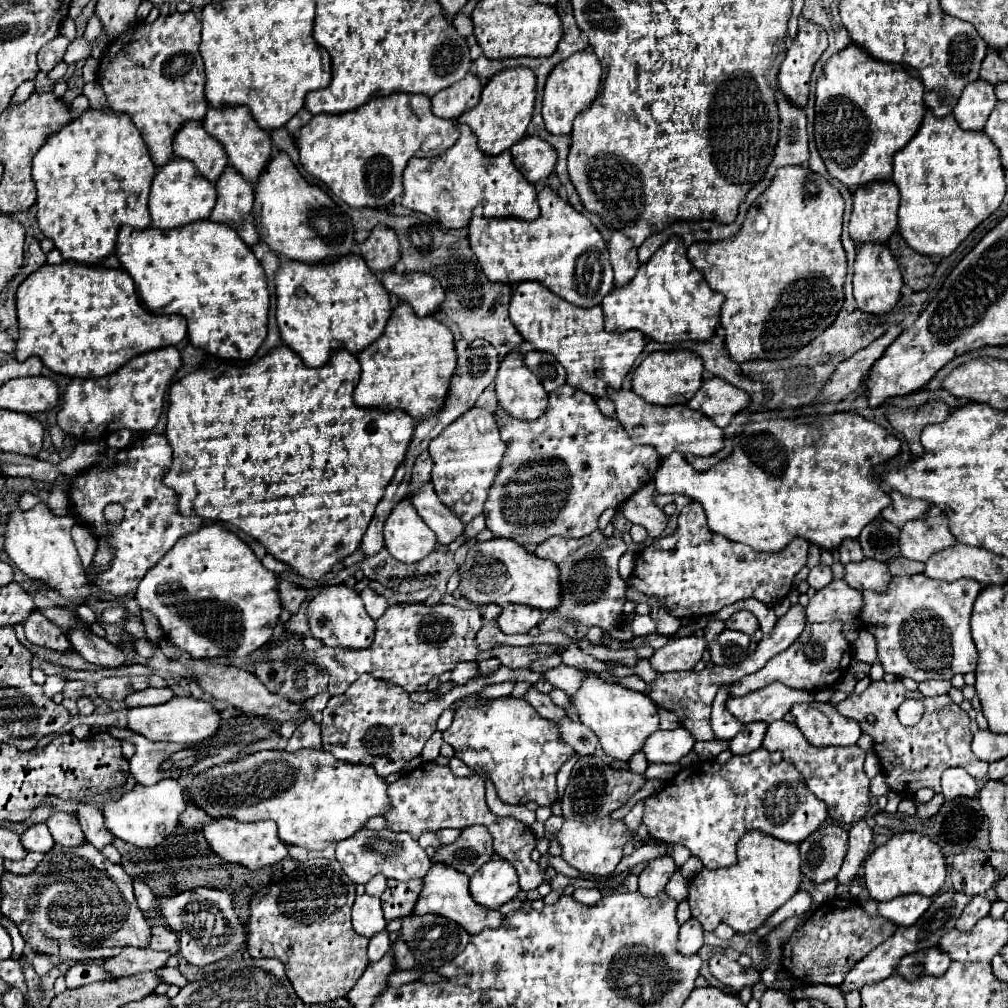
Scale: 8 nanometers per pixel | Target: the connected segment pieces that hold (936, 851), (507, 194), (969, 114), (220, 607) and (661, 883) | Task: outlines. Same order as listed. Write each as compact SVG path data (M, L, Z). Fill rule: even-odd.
M903 831L895 833L885 845L877 847L865 861L865 881L871 897L875 901L891 901L893 897L905 893L921 893L925 897L933 897L945 883L947 865L941 849L919 831Z
M453 119L459 129L457 143L447 149L437 159L411 157L403 173L403 197L401 205L419 213L429 215L433 221L441 223L445 229L461 229L469 223L473 209L483 205L485 217L517 217L517 219L535 219L539 215L535 185L531 185L519 171L513 167L509 151L501 155L487 155L479 149L475 133L469 131L469 125Z
M977 79L965 85L961 97L953 107L953 117L963 129L979 131L985 125L985 119L989 117L989 111L993 111L995 103L997 97L993 93L993 85Z
M213 523L203 525L199 531L177 539L171 551L147 571L137 587L135 599L139 607L153 613L165 637L191 657L243 657L263 647L279 621L281 601L277 595L277 575L267 571L253 555L251 547L225 527Z
M669 855L651 859L647 863L647 867L643 869L643 873L639 875L639 891L647 897L657 895L667 885L667 881L675 869L677 869L675 861Z

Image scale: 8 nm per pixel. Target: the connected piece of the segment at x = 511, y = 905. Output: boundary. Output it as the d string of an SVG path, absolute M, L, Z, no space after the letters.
M519 891L509 903L505 903L505 907L501 907L499 911L503 913L503 915L509 915L509 913L513 913L513 911L517 911L517 909L521 909L521 905L527 901L527 893L525 891Z

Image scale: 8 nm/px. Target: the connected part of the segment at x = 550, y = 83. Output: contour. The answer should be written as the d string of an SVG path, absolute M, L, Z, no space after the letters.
M589 49L577 51L569 59L563 59L549 73L549 79L545 85L545 95L543 95L543 121L545 121L545 127L549 133L553 133L553 135L571 133L571 125L573 125L575 115L579 111L587 109L591 105L591 101L595 99L595 95L599 93L601 75L603 75L601 61Z

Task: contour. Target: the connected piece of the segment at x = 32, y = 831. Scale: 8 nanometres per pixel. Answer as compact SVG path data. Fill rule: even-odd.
M35 823L29 829L25 829L21 833L21 843L27 851L39 851L39 853L49 851L55 845L55 841L49 835L49 829L45 827L45 823Z

